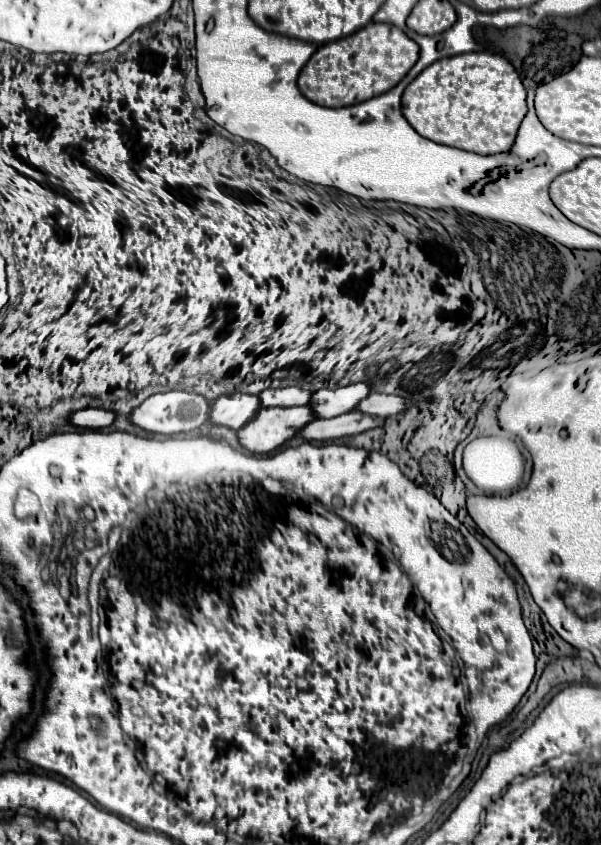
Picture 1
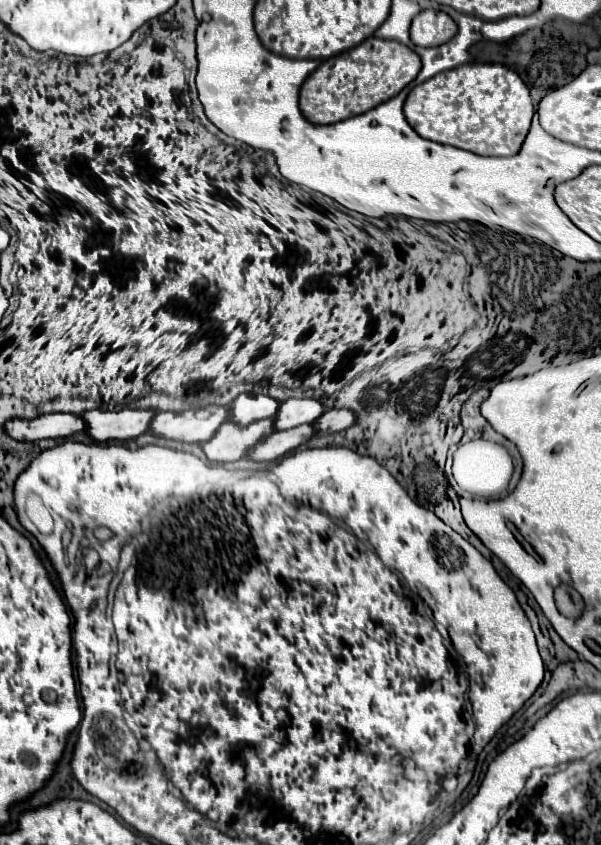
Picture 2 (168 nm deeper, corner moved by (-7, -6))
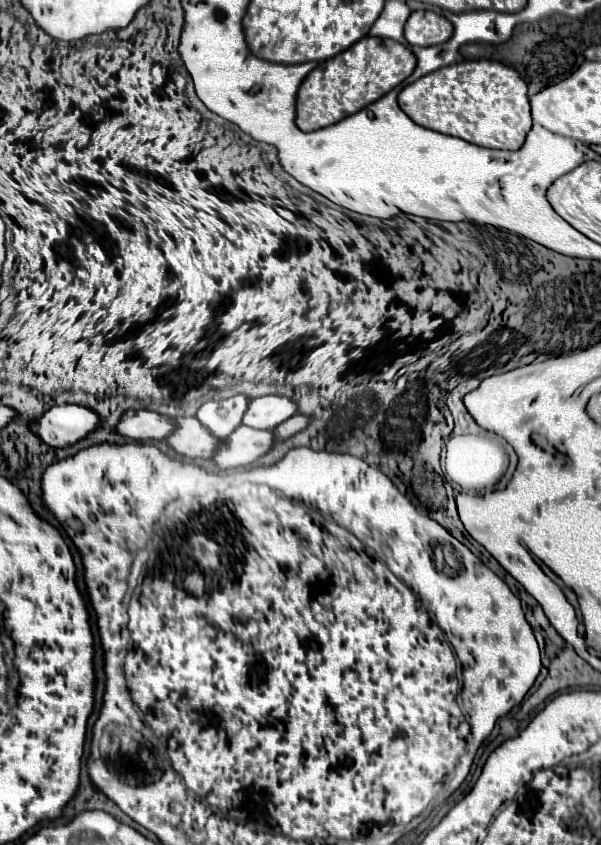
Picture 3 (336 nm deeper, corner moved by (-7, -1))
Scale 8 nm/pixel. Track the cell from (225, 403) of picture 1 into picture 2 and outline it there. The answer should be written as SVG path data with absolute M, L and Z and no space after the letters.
M206 405L182 413L160 413L154 417L150 431L166 439L202 443L214 437L214 431L228 421L230 405Z

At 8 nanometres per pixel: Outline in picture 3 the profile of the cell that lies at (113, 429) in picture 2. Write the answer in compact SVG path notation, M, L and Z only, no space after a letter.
M76 404L52 406L30 422L30 430L52 448L66 448L88 436L98 424L98 414Z

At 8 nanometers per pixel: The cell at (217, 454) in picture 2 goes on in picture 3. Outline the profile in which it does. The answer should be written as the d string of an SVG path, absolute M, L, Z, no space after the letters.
M174 418L176 428L166 438L168 446L186 458L212 458L220 440L216 440L196 418Z

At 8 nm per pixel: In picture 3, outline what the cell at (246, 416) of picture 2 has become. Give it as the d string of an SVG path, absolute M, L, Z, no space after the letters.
M232 396L220 402L204 402L198 412L196 418L202 422L202 426L206 426L206 430L210 430L210 434L214 434L218 440L226 438L232 434L234 428L240 426L242 416L248 408L248 398L246 396Z

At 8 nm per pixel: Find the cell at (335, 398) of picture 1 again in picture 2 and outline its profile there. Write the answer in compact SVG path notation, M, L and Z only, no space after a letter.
M286 399L276 415L276 429L290 429L304 423L314 423L326 413L326 407L316 399Z

